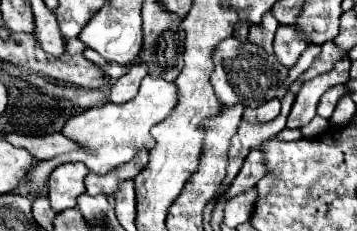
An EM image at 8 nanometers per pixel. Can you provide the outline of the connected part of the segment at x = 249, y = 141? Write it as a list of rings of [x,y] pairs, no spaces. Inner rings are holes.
[[[287,95],[283,97],[283,107],[281,107],[281,113],[269,121],[269,123],[252,123],[243,119],[241,125],[239,125],[239,131],[237,135],[231,139],[231,149],[229,149],[229,167],[227,167],[227,177],[223,181],[223,187],[227,187],[239,173],[241,165],[243,165],[243,159],[247,157],[247,153],[253,149],[253,147],[259,147],[261,141],[273,137],[275,133],[279,133],[285,123],[287,123],[287,115],[289,115],[289,109],[293,105],[293,97],[295,95]]]

